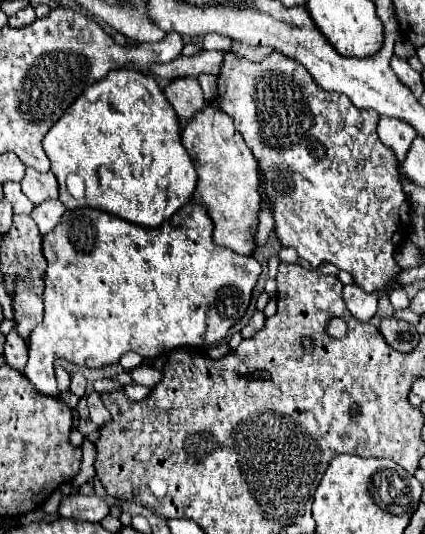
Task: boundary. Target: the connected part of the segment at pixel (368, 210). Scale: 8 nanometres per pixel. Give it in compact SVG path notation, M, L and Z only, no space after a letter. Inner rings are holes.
M227 52L217 78L217 102L233 118L265 172L265 188L275 202L273 216L281 244L293 246L311 266L331 262L351 272L355 284L367 292L387 286L391 276L399 272L393 254L407 232L409 202L401 190L395 152L377 136L379 114L355 108L347 96L317 88L301 64L279 52L271 52L257 64Z

